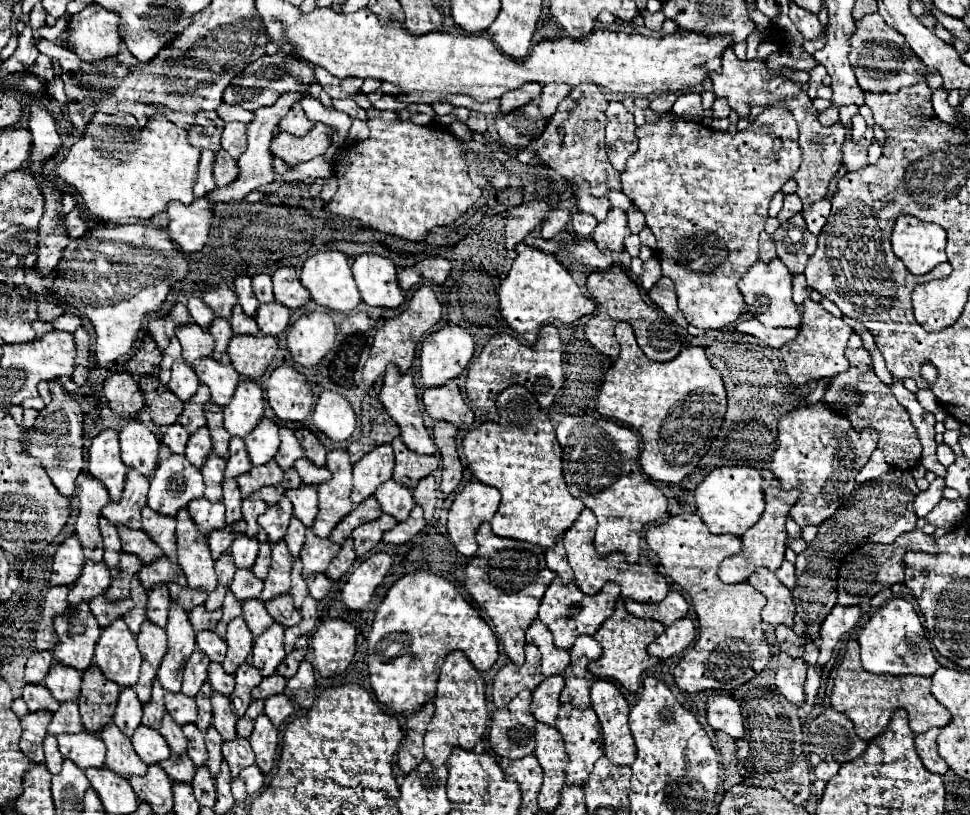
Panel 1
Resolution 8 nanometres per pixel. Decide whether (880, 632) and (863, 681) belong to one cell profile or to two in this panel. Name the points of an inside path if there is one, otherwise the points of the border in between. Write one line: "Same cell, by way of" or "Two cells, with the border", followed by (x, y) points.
Two cells, with the border (856, 637), (860, 644), (860, 659), (863, 668), (871, 672), (871, 674), (892, 674), (893, 676), (917, 675), (924, 677), (932, 677)

